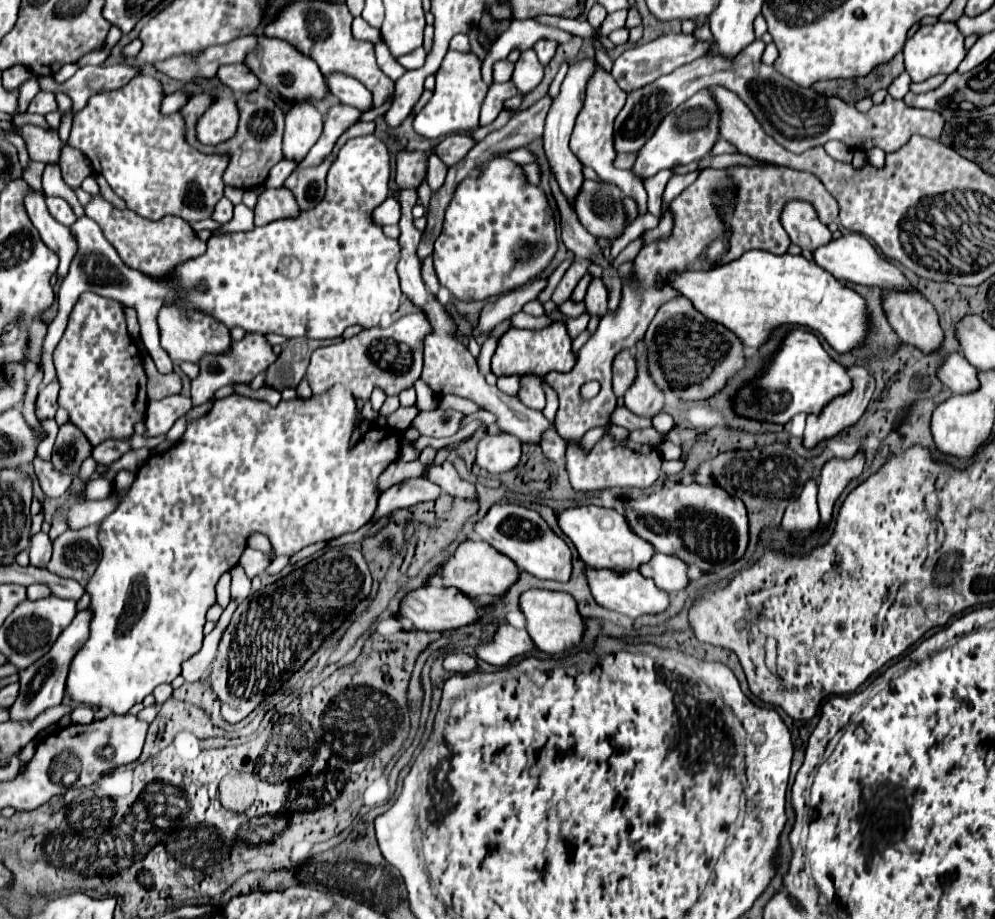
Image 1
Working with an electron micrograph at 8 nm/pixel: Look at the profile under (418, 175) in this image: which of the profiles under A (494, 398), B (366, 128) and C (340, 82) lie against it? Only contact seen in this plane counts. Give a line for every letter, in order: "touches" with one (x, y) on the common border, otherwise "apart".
A: touches (407, 189)
B: apart
C: apart

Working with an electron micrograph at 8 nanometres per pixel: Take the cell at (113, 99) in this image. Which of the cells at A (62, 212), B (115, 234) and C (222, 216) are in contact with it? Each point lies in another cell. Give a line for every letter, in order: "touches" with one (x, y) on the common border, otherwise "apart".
A: apart
B: touches (155, 220)
C: touches (215, 205)

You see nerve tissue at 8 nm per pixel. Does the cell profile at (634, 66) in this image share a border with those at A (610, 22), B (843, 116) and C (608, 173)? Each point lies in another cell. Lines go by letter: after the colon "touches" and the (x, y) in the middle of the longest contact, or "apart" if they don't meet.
A: apart
B: touches (668, 73)
C: touches (616, 82)

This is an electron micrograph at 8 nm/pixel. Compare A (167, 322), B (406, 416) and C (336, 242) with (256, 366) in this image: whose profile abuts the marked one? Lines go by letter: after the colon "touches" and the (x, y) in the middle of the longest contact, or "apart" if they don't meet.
A: touches (214, 352)
B: apart
C: touches (256, 332)

